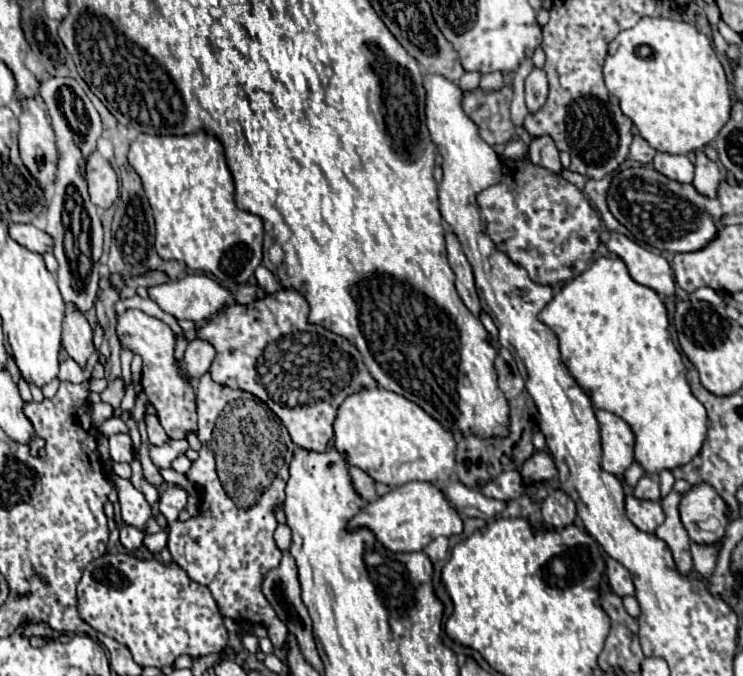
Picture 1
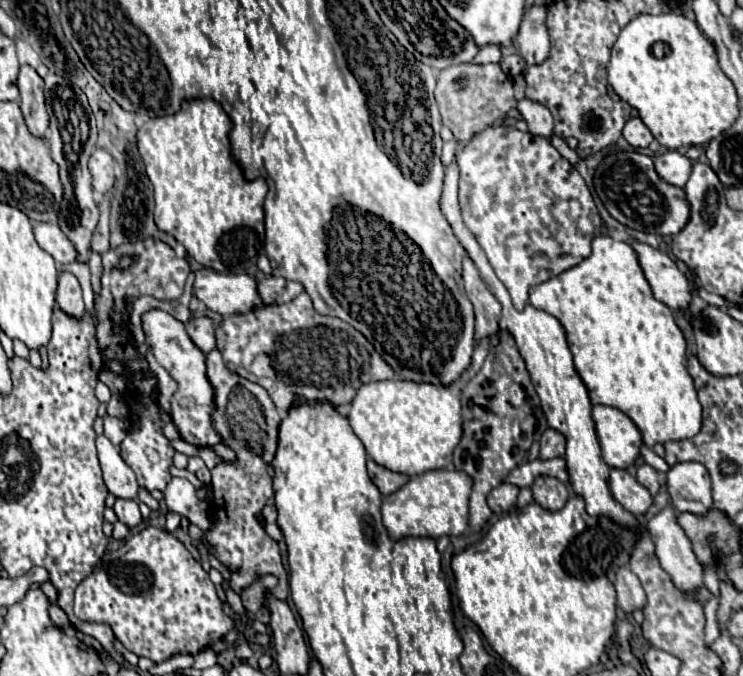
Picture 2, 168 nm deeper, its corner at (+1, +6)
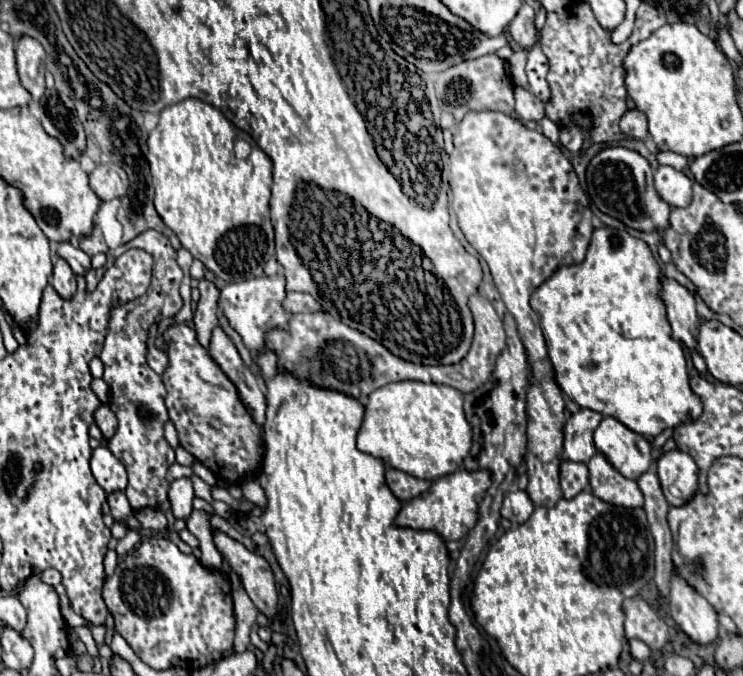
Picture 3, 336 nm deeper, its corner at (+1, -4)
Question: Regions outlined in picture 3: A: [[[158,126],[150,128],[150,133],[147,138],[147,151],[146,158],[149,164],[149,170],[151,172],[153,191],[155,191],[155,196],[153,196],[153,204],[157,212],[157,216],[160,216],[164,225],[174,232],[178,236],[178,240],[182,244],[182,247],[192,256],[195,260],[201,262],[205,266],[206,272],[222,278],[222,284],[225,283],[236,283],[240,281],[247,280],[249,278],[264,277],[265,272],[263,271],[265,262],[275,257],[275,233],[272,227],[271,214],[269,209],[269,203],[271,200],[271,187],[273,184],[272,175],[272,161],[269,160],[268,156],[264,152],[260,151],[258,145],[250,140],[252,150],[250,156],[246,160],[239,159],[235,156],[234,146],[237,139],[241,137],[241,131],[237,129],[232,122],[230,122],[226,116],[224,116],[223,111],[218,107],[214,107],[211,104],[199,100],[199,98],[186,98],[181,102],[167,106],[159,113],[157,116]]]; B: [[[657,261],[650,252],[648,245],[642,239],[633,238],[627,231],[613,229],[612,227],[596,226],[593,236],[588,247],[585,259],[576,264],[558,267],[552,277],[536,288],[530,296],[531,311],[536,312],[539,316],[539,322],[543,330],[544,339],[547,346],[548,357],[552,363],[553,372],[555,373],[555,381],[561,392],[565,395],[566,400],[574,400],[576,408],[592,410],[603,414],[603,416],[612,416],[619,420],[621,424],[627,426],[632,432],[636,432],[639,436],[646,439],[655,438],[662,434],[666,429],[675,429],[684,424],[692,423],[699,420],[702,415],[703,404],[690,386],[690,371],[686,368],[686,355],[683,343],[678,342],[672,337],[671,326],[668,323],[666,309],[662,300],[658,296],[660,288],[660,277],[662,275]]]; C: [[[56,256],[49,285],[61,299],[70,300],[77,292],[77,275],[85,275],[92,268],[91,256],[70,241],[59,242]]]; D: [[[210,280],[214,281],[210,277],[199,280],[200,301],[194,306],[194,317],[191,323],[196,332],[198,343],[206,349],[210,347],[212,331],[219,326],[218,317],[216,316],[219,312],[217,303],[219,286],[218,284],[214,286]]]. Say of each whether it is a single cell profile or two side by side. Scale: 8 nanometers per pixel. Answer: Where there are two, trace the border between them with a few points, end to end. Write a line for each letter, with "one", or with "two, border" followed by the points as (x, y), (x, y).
A: one
B: one
C: two, border (57, 258), (60, 257), (76, 275)
D: one

